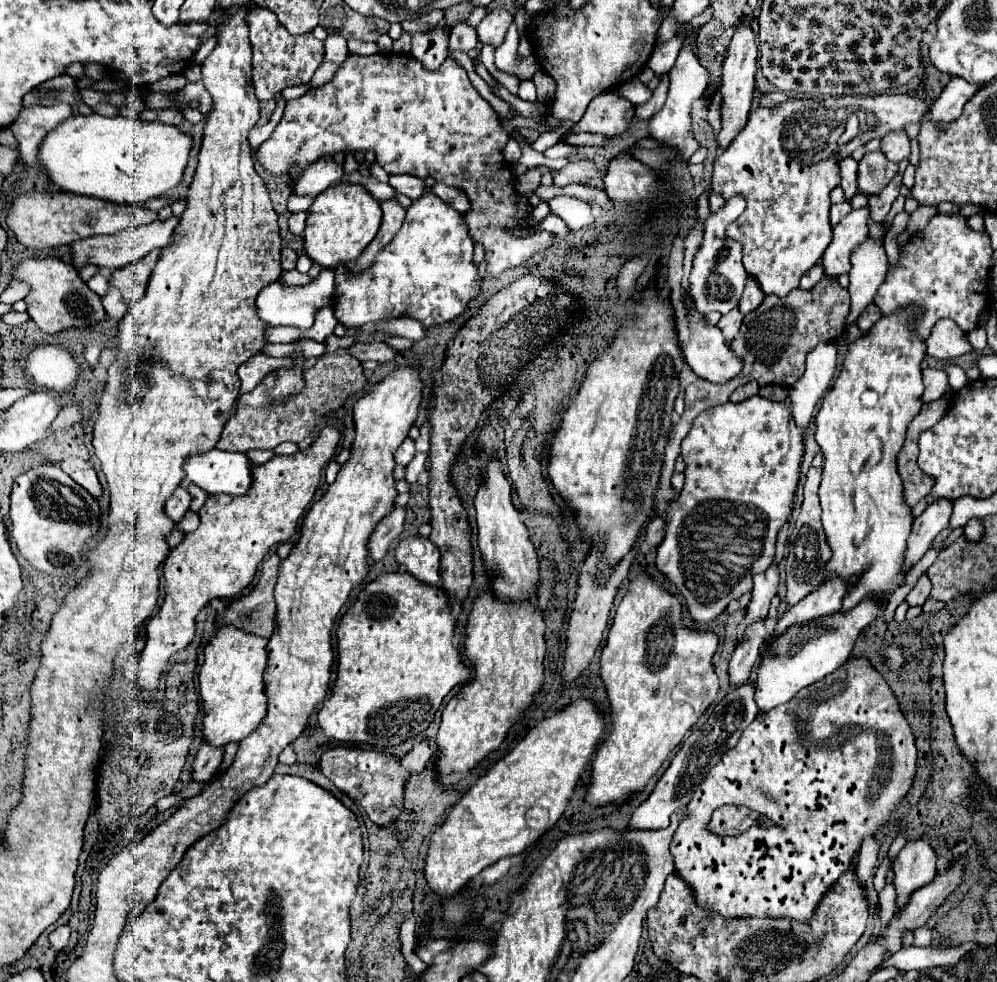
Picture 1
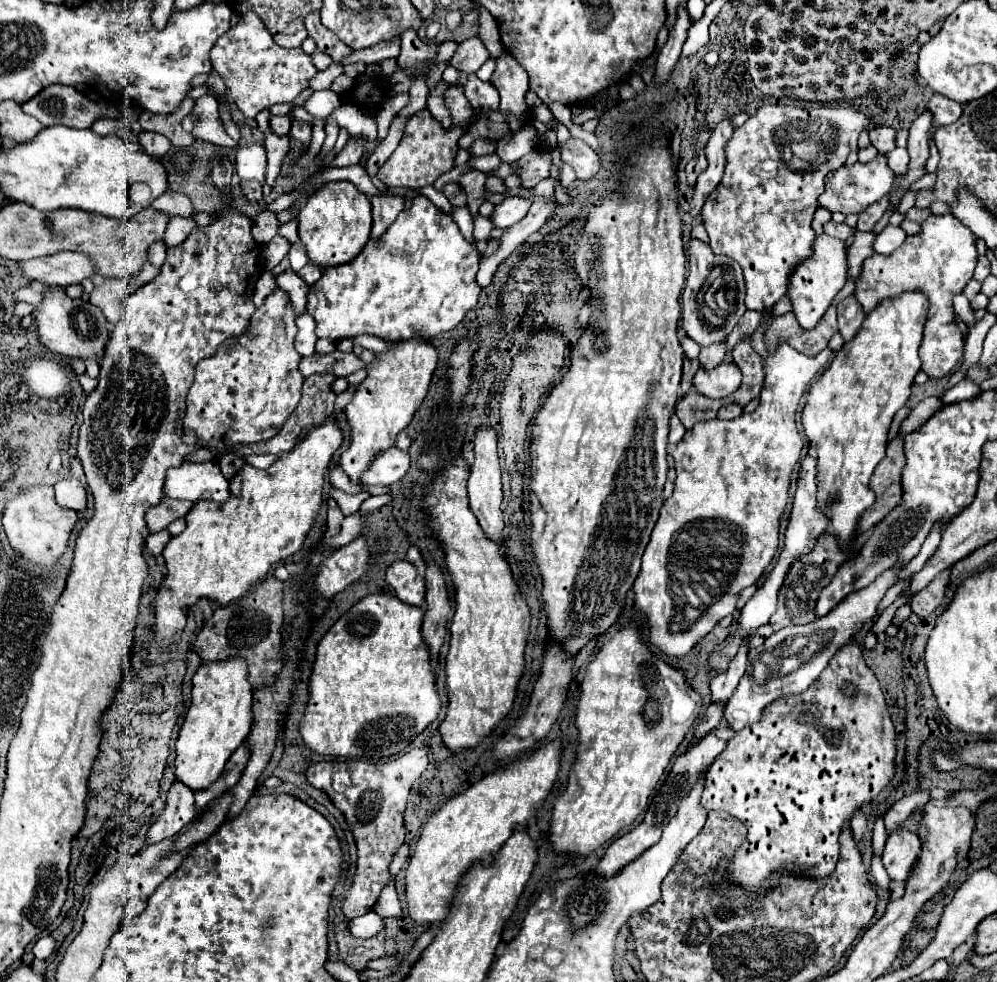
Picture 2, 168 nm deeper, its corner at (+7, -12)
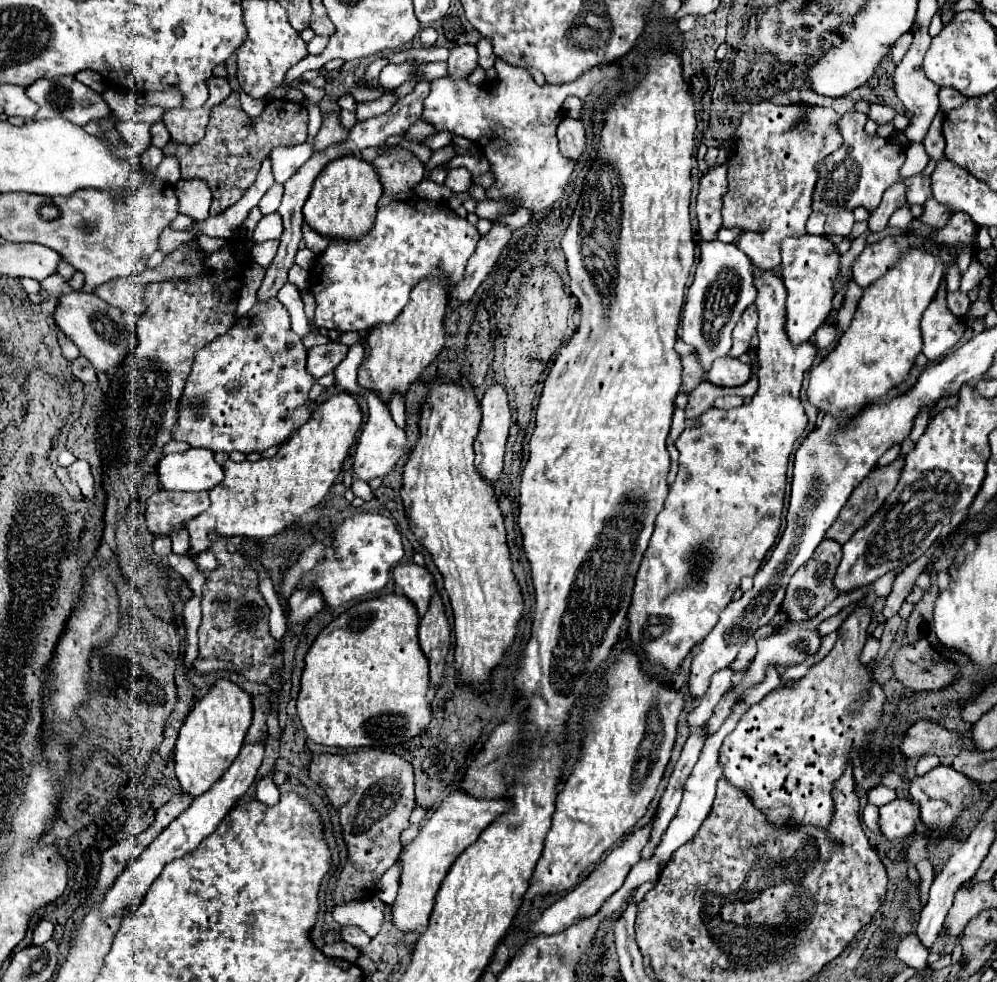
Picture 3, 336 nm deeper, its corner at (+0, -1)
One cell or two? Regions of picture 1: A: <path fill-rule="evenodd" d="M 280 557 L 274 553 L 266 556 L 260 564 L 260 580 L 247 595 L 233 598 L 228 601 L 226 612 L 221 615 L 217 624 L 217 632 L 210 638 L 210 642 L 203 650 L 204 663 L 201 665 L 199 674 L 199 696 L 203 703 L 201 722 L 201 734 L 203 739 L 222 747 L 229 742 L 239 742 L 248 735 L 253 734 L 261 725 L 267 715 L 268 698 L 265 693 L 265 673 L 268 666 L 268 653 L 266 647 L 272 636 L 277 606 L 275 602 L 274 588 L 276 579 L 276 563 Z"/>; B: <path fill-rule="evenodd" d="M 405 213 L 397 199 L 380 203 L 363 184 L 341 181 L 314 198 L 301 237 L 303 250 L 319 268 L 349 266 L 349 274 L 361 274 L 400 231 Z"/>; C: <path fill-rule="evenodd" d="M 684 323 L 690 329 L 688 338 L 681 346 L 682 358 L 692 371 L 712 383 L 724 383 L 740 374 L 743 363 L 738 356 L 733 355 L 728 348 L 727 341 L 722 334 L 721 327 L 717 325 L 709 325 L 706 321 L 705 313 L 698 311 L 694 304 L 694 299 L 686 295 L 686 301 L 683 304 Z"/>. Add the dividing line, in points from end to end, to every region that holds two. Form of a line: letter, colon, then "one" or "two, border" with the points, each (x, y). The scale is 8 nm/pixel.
A: two, border (218, 623), (233, 624), (268, 639)
B: two, border (380, 203), (382, 216), (377, 232), (361, 255), (348, 265)
C: one

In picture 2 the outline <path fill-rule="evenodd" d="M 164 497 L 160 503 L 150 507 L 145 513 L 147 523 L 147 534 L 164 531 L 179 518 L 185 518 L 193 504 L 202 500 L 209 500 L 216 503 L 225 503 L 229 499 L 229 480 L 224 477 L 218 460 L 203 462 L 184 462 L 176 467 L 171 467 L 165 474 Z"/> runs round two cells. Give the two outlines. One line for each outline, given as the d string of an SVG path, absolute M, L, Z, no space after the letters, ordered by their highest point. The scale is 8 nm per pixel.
M218 460L184 462L165 474L164 497L196 503L209 500L225 503L229 499L229 480L224 477Z
M163 497L160 503L150 507L145 513L145 523L147 523L147 534L164 531L179 518L185 518L193 507L192 501L170 499Z

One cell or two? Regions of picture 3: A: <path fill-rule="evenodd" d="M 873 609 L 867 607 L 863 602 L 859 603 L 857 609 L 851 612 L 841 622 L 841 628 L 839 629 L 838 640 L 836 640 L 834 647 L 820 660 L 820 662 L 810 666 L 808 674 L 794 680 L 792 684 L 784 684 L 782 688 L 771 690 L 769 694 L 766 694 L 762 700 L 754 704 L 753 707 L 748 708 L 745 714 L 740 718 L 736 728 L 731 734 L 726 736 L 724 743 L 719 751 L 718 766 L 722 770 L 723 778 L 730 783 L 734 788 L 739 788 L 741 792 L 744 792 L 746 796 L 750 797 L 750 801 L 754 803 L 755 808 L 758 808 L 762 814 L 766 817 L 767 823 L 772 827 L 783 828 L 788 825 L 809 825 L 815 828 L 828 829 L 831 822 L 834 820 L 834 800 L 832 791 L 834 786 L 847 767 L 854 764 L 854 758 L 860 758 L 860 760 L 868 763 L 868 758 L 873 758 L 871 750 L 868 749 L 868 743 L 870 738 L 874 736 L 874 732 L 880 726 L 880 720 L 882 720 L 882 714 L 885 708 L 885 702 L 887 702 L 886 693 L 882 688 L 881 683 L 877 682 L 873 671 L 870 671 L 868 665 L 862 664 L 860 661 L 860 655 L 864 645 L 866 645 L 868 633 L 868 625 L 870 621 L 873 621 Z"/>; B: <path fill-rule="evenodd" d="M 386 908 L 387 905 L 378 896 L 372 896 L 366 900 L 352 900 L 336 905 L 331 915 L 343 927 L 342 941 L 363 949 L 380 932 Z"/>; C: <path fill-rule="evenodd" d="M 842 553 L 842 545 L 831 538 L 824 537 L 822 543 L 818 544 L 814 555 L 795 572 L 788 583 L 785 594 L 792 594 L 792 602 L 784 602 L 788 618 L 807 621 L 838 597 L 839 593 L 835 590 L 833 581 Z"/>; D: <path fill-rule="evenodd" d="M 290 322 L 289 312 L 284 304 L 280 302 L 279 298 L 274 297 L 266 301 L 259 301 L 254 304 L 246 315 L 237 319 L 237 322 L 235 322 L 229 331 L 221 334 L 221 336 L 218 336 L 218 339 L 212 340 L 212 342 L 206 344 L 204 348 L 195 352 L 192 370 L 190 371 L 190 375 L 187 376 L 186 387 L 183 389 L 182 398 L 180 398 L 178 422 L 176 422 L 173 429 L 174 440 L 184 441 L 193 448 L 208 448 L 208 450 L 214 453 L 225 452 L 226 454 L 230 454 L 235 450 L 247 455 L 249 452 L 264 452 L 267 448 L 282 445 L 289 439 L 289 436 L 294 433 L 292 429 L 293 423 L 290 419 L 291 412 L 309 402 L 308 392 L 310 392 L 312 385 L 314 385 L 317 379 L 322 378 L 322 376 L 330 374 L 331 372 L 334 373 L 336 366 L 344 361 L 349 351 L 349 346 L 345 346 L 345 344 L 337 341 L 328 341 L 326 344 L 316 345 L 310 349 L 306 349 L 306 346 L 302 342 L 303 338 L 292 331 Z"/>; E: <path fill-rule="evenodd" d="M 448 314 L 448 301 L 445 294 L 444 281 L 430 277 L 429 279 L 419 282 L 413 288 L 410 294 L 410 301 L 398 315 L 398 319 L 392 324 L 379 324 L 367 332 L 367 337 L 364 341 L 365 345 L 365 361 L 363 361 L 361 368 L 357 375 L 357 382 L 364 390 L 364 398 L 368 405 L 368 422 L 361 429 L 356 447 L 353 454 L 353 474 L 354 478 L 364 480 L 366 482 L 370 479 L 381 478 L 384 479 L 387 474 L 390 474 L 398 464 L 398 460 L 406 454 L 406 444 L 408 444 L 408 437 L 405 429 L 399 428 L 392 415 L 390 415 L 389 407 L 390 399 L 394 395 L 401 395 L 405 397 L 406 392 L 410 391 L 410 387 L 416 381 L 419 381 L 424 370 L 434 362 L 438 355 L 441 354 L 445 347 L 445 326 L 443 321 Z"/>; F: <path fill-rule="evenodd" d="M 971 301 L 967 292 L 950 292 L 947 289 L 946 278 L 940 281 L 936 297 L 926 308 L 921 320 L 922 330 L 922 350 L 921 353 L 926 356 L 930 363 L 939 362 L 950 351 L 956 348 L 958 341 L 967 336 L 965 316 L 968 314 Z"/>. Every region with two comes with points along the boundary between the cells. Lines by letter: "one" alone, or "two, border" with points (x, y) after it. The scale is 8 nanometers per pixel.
A: one
B: two, border (343, 927), (345, 925), (357, 926), (370, 939)
C: one
D: two, border (307, 349), (305, 369), (316, 379)
E: two, border (364, 392), (369, 390), (386, 405)
F: two, border (948, 290), (946, 293), (947, 307), (954, 314), (964, 318)

